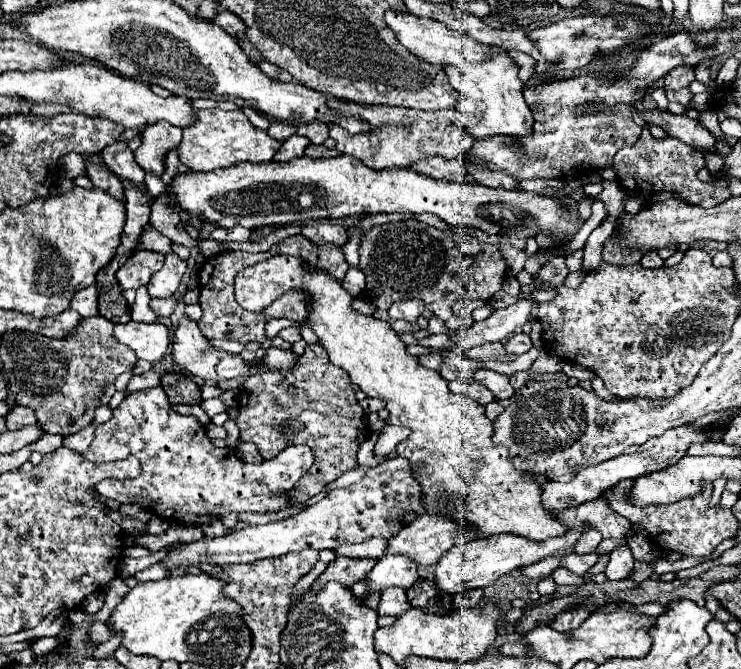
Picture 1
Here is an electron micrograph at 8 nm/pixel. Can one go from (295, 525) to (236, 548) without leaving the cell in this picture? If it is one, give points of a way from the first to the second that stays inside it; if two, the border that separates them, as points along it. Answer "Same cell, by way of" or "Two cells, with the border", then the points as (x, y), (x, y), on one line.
Same cell, by way of (269, 535)

